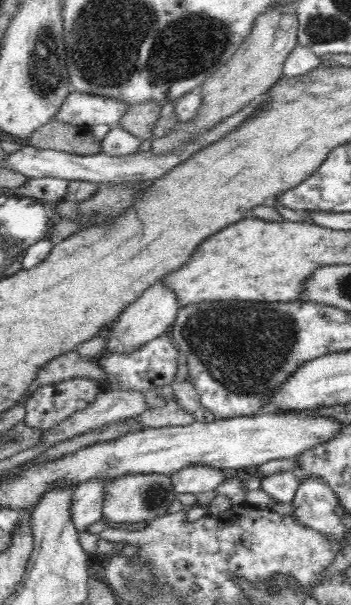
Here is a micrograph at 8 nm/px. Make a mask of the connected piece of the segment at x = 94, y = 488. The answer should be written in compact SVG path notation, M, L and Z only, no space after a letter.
M93 478L81 482L72 494L71 518L78 533L85 532L91 524L101 520L104 488L111 481L110 478Z

